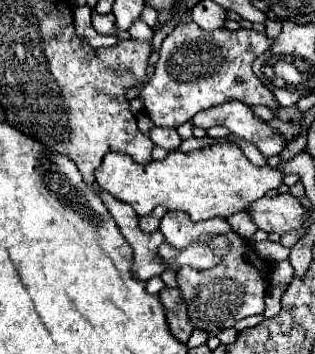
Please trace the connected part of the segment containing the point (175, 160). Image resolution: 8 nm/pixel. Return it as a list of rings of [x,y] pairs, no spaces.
[[[224,142],[188,154],[170,152],[164,160],[154,160],[150,164],[136,164],[130,156],[110,152],[96,170],[96,180],[98,186],[114,198],[130,204],[138,216],[150,214],[156,206],[166,206],[168,210],[186,212],[190,220],[198,222],[214,216],[228,218],[246,210],[248,204],[262,198],[268,190],[276,190],[282,184],[284,174],[268,164],[254,166],[234,142]]]

